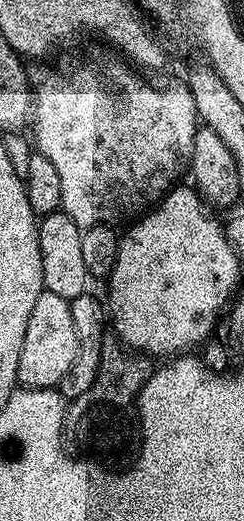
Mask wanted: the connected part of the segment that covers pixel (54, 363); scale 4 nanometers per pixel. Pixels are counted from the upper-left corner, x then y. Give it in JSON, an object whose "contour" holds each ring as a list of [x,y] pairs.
{"contour":[[[43,289],[42,294],[36,296],[32,316],[28,316],[28,332],[24,332],[24,348],[20,348],[18,386],[31,390],[57,388],[60,380],[64,380],[68,368],[72,368],[77,355],[78,341],[76,328],[72,324],[70,299]]]}

